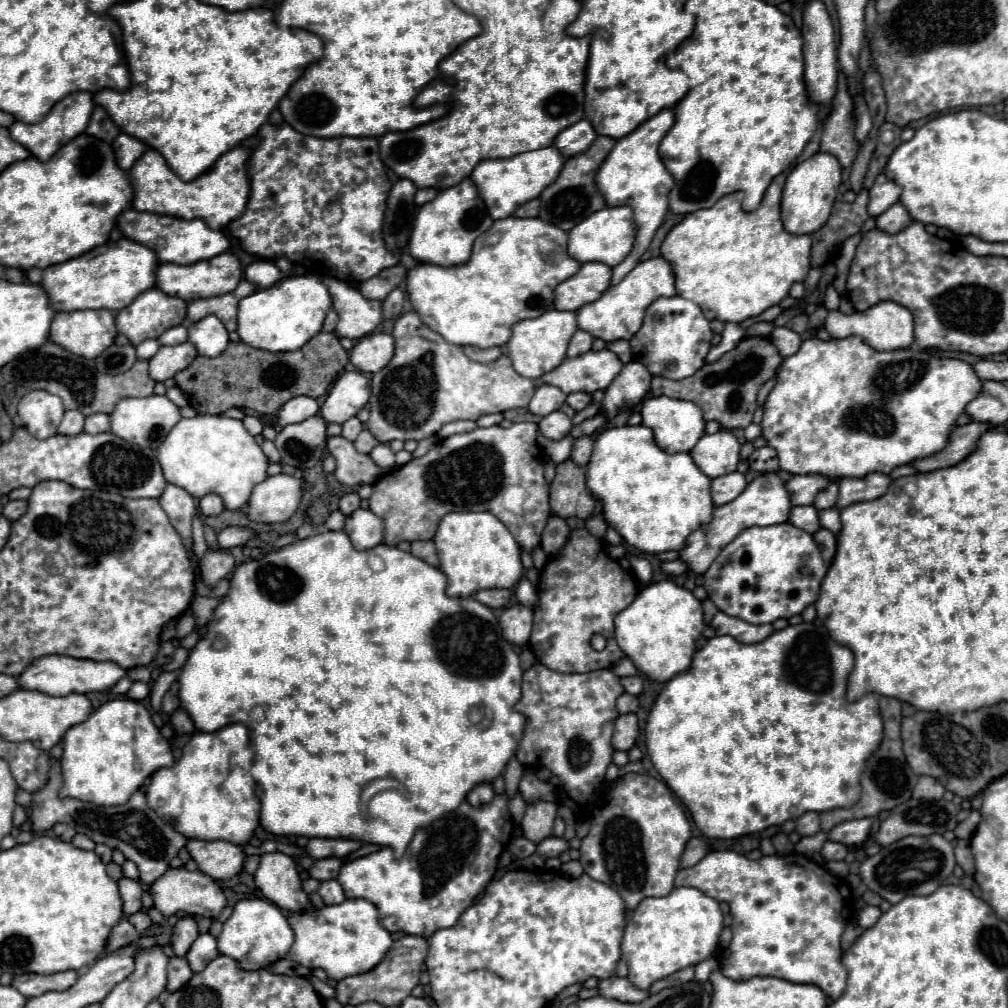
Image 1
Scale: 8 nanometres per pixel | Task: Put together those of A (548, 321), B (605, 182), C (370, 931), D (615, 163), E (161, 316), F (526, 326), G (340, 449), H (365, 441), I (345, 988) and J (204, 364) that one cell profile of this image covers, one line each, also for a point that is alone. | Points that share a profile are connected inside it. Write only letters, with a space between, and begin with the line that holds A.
A F
B D
C
E
G
H
I
J

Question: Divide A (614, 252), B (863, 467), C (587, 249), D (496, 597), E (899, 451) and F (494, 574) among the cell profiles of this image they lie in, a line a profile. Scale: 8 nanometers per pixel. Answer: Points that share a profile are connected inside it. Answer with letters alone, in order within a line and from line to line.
A C
B E
D
F

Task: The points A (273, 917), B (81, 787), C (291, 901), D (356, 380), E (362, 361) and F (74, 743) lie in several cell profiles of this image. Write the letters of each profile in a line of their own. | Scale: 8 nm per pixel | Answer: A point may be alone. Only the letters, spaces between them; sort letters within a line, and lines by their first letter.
A
B F
C
D
E

